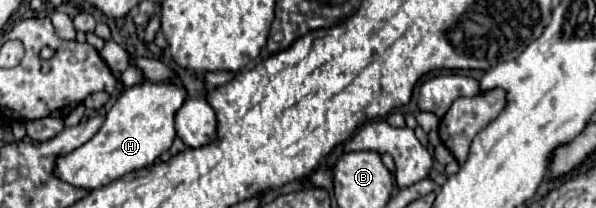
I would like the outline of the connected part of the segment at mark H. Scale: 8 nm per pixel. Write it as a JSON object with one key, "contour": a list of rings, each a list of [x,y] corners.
{"contour":[[[141,81],[129,89],[123,89],[113,107],[107,111],[101,129],[81,147],[55,159],[55,177],[73,187],[91,191],[105,187],[107,183],[117,181],[131,171],[153,165],[155,159],[167,151],[175,139],[173,119],[185,99],[185,89],[173,83]]]}

